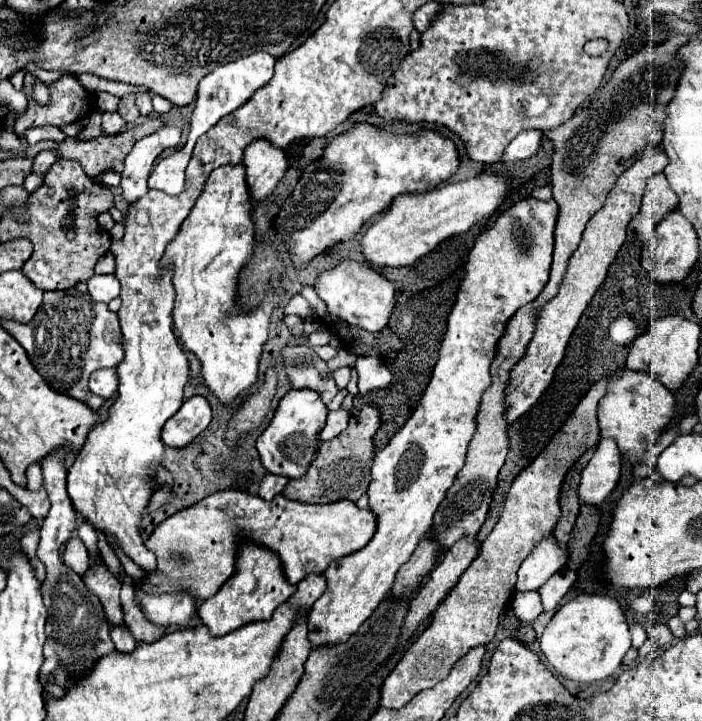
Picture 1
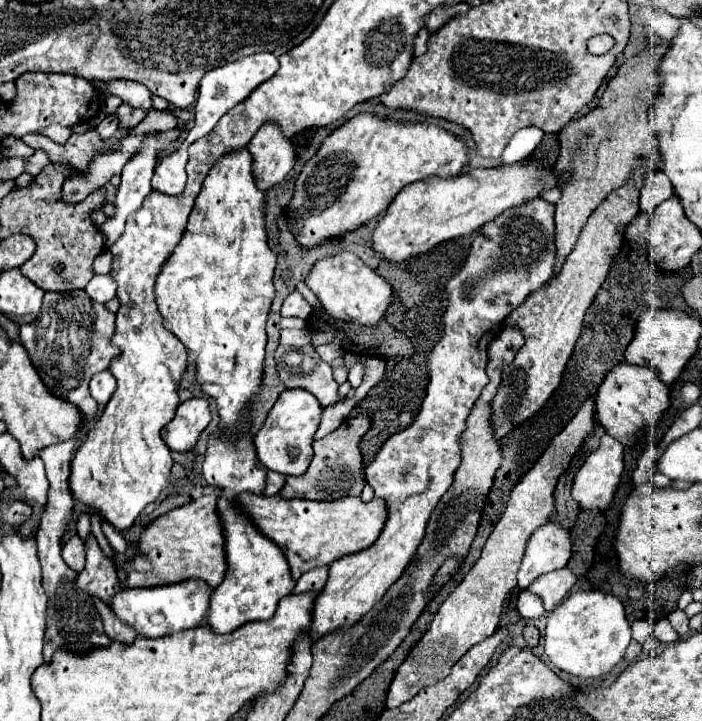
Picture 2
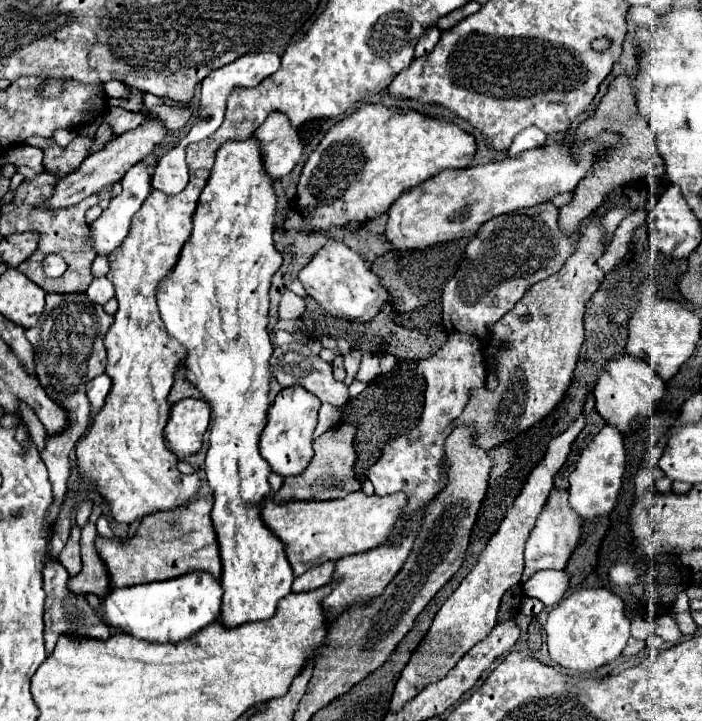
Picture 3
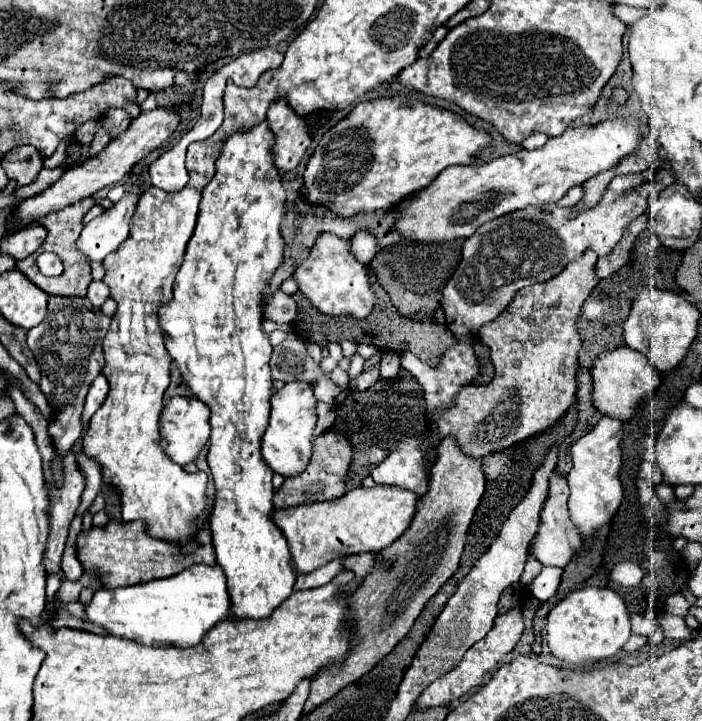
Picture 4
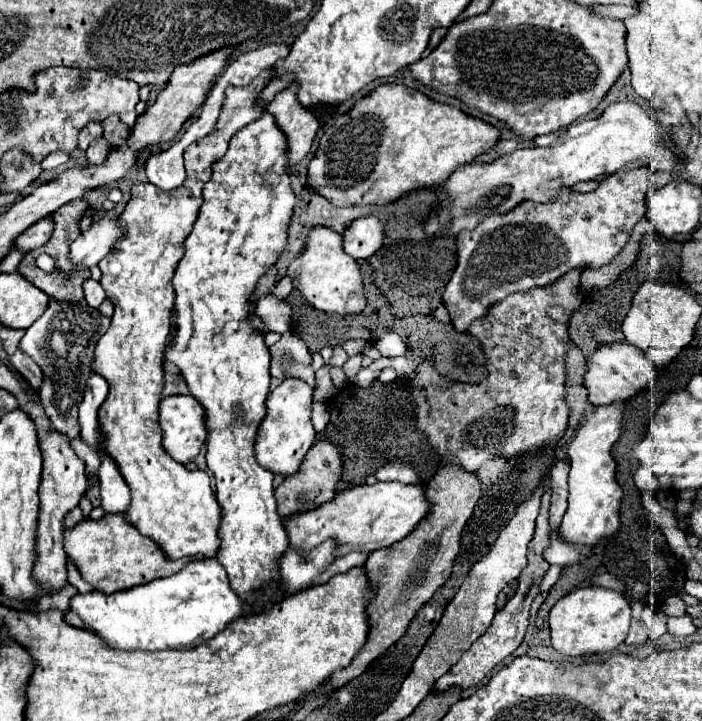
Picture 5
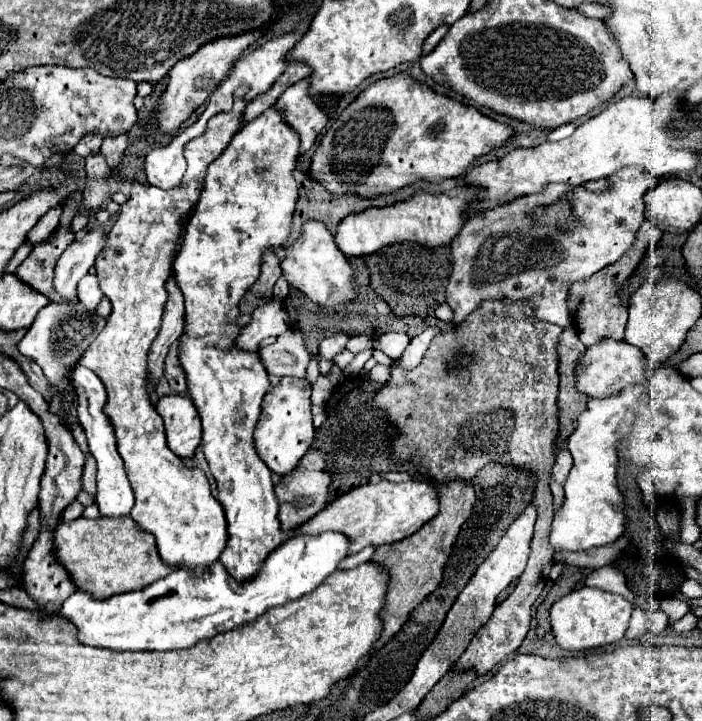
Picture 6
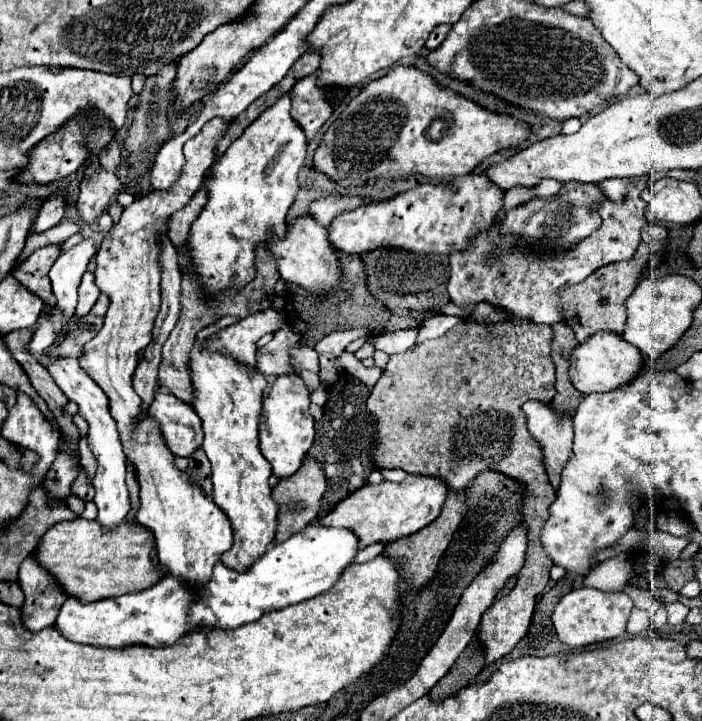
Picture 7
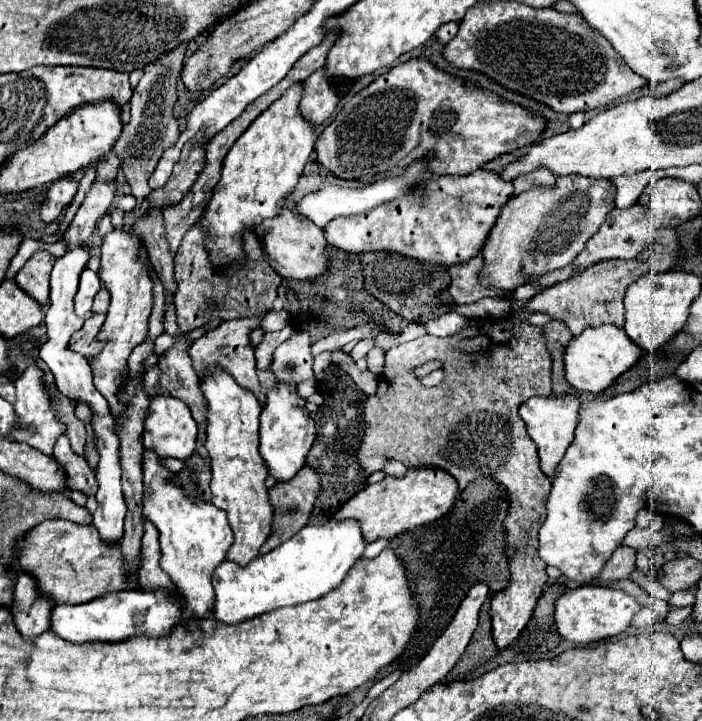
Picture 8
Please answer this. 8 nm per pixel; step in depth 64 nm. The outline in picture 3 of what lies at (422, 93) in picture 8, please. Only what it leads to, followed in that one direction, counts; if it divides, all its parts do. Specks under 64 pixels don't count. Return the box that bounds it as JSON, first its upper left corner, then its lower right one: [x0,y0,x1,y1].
[294,104,474,232]

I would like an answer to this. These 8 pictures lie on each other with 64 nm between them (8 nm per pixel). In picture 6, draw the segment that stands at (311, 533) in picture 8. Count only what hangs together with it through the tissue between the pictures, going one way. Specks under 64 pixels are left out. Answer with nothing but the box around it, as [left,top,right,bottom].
[60,532,350,650]

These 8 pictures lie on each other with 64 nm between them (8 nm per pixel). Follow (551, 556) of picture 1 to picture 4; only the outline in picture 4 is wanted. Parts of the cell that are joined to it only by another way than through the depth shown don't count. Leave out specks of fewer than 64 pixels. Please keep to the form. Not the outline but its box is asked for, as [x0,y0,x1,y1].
[528,474,582,568]

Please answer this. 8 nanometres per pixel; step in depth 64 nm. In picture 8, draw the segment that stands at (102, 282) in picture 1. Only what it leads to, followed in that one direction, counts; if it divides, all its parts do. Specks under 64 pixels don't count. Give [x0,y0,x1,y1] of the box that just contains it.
[74,272,102,316]

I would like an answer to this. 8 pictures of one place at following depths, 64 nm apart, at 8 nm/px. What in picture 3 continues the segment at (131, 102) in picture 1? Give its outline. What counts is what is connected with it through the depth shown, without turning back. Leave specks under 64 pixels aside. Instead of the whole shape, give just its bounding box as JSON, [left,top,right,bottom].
[104,108,144,134]

